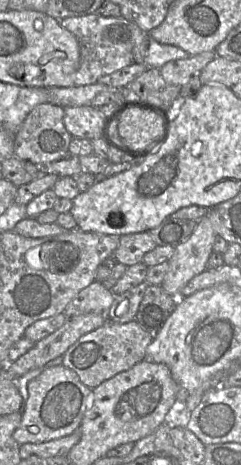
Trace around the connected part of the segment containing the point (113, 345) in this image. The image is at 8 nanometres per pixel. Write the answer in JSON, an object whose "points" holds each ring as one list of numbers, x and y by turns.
{"points":[[134,320,127,323,106,321,104,325,84,334,71,345,62,356,62,365,74,371,84,385,93,389,105,380,110,379,122,371,128,370,136,363,144,360,146,358,146,348,152,339,153,335,141,328]]}

